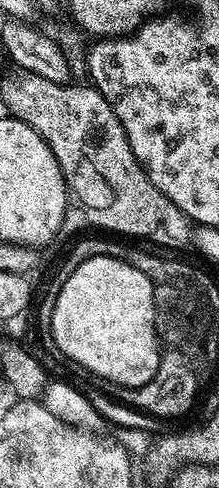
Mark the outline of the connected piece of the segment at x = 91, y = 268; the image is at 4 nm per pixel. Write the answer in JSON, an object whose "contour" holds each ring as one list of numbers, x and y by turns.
{"contour":[[92,257,87,259,61,287,61,294,53,307,50,333,56,345,72,361,89,369,104,381,113,381,116,387,133,389,150,383,148,373,158,371,160,342,155,329,155,305,150,278,120,257]]}

